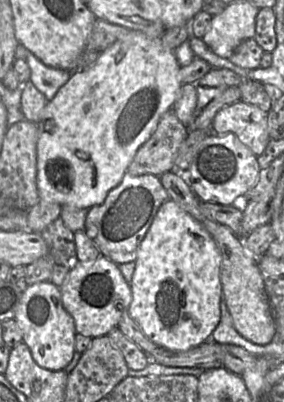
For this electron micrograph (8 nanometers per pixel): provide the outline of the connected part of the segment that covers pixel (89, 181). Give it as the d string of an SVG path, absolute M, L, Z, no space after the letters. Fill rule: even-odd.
M130 30L120 40L108 47L91 66L82 70L72 71L67 83L46 104L41 114L41 119L37 124L39 128L37 141L37 190L39 199L61 206L68 205L84 210L103 204L109 191L121 183L137 150L150 138L162 115L173 107L182 86L182 83L178 80L180 68L181 66L177 62L174 50L166 48L162 43L161 37L152 38L141 31Z

